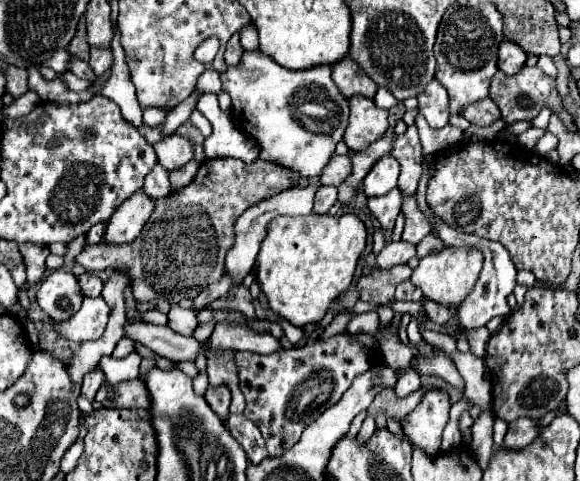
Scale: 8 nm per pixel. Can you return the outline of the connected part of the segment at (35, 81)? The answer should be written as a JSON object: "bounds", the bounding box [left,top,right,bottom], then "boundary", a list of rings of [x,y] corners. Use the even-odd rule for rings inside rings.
{"bounds":[28,67,92,103],"boundary":[[[30,67],[30,71],[28,71],[28,87],[36,89],[40,93],[40,99],[50,101],[50,103],[80,103],[80,101],[88,101],[92,97],[86,91],[80,91],[80,93],[68,91],[64,87],[64,83],[60,83],[60,79],[52,79],[52,81],[42,79],[42,75],[38,73],[36,67]]]}

